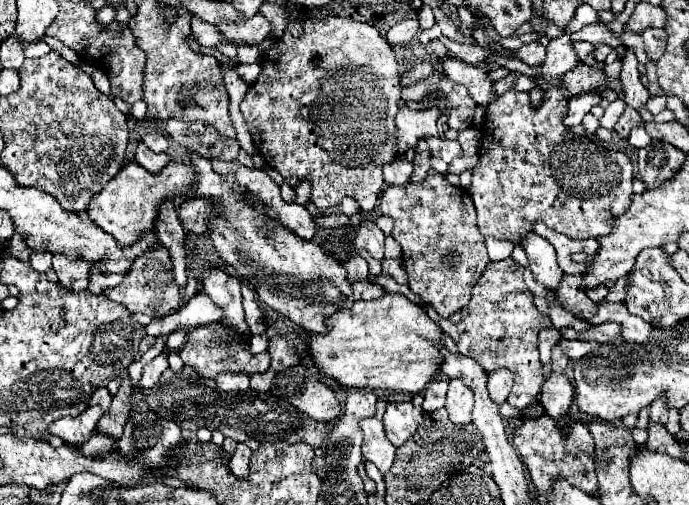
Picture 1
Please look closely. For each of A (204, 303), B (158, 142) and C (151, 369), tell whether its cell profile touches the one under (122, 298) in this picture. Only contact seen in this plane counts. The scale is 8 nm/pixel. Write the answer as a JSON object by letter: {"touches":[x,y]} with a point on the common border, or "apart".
{"A":{"touches":[169,313]},"B":"apart","C":"apart"}

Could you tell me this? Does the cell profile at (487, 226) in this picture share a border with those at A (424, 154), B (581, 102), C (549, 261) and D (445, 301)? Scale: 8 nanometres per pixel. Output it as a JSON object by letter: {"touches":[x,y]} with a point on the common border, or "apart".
{"A":"apart","B":{"touches":[566,113]},"C":{"touches":[524,234]},"D":{"touches":[476,214]}}

